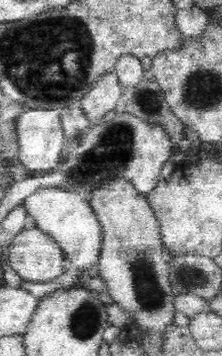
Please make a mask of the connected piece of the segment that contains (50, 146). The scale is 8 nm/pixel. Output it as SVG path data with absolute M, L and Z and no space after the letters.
M29 108L18 117L17 134L19 143L18 158L31 174L40 174L58 167L62 149L65 148L66 136L61 124L61 111L55 109Z

